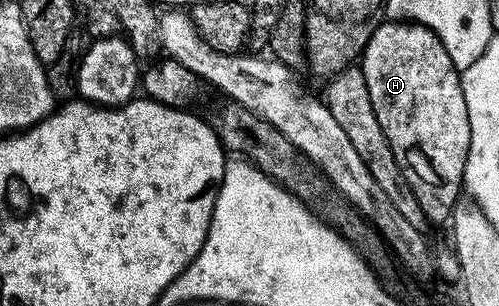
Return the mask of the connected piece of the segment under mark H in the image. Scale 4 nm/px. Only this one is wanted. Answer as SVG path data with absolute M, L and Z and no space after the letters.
M385 20L365 45L359 59L359 67L366 77L372 107L383 134L394 152L395 160L413 190L419 207L430 223L450 221L453 207L463 192L465 165L471 142L471 120L467 116L467 100L463 100L461 71L451 64L447 48L435 36L435 32L417 22Z

